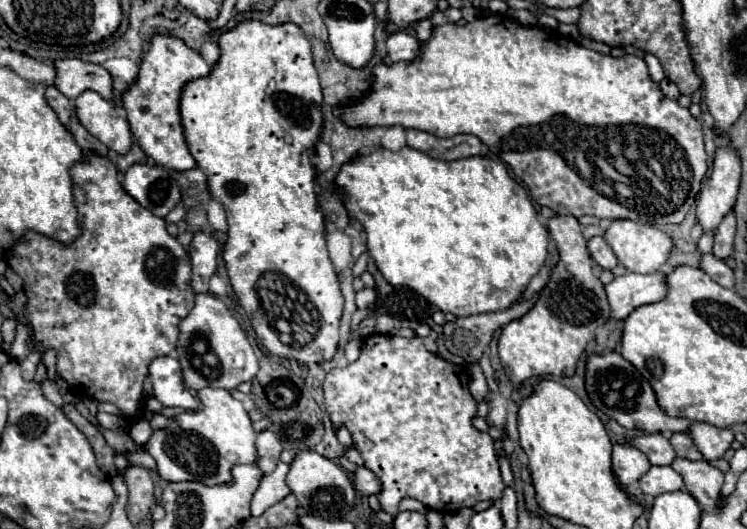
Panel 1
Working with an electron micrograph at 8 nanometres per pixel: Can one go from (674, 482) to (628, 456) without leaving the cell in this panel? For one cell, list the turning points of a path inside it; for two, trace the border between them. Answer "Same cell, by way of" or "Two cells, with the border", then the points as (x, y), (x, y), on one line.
Two cells, with the border (636, 485), (638, 480), (652, 466)

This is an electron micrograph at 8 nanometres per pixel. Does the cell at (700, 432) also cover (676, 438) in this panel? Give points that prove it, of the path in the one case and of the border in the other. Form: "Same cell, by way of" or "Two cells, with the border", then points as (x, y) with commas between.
Two cells, with the border (689, 432), (691, 439), (693, 439), (693, 443), (695, 443), (697, 449), (699, 449), (699, 451), (701, 451), (701, 453), (703, 454), (704, 460)

